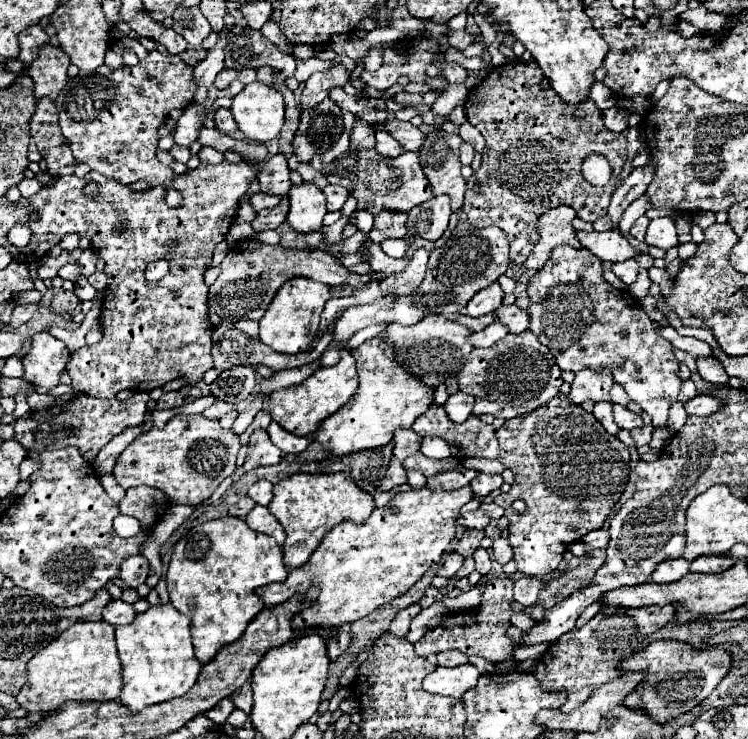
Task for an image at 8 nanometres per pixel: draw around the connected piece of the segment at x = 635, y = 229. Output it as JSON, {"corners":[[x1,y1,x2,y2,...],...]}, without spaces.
{"corners":[[643,215,643,217,639,217,635,223,633,223,633,227,631,227,631,237,635,237,637,241,645,241,645,231,647,231,647,225,649,225,649,217,647,215]]}

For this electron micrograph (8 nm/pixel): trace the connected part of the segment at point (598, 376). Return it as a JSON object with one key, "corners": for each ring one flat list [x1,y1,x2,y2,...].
{"corners":[[583,369,581,373,575,373,575,379,571,383,569,399,575,405,583,405,585,401,609,401,609,389,613,387,613,377,609,377,609,371,593,373,591,369]]}

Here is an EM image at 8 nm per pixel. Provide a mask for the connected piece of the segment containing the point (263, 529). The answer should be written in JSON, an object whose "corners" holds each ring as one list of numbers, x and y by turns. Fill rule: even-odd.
{"corners":[[255,505,255,509,247,513,245,521,247,521,247,525,249,525,251,529,255,529,255,531,259,531,259,533,265,533,265,535,271,535,271,537,277,541,277,545,283,545,283,541,285,541,285,531,281,529,281,523,269,513,267,507]]}

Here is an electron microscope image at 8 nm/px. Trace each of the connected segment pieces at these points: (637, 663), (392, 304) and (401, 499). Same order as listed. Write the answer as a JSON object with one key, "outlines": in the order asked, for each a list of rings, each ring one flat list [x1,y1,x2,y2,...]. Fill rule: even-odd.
{"outlines":[[[653,641,645,649,627,657,617,665,621,671,643,671,643,681,623,699,623,705,647,713,655,723,665,723,699,705,725,677,731,665,731,655,723,649,697,651,681,641]],[[461,227,451,233,447,243,439,249,431,251,427,273,419,287,409,295,385,295,381,299,375,299,371,303,353,305,343,311,341,319,335,325,333,341,343,343,353,333,357,333,363,327,375,325,375,323,401,323,401,325,413,325,421,321,425,315,455,315,471,301,471,297,495,283,509,267,509,241,505,233,497,227]],[[471,485,453,491,431,491,429,487,423,487,397,493,389,505,377,507,363,523,345,521,333,527,309,561,303,567,293,569,287,581,271,583,257,593,265,601,265,607,275,607,295,593,307,593,311,587,319,587,321,593,317,601,293,619,293,627,301,631,313,625,341,627,347,621,357,621,407,593,423,573,441,559,455,537,459,509,469,503,471,497]]]}

